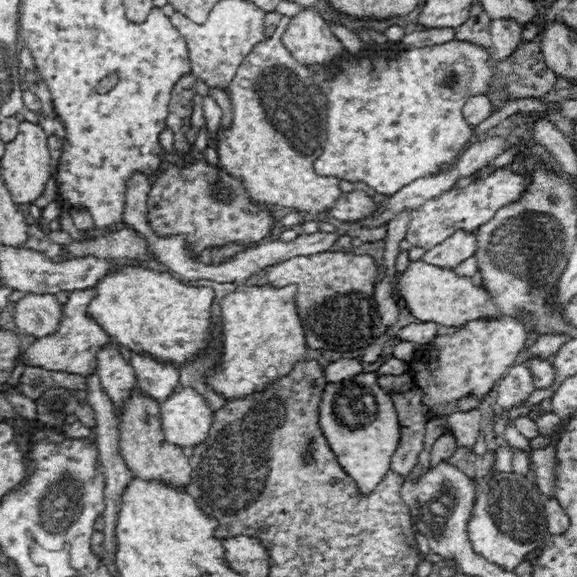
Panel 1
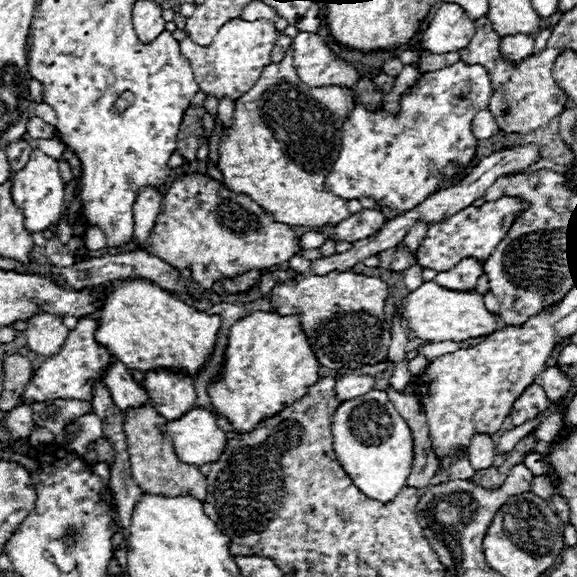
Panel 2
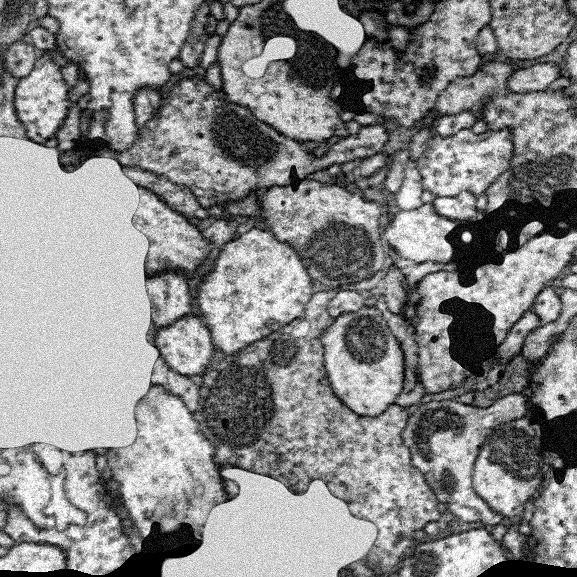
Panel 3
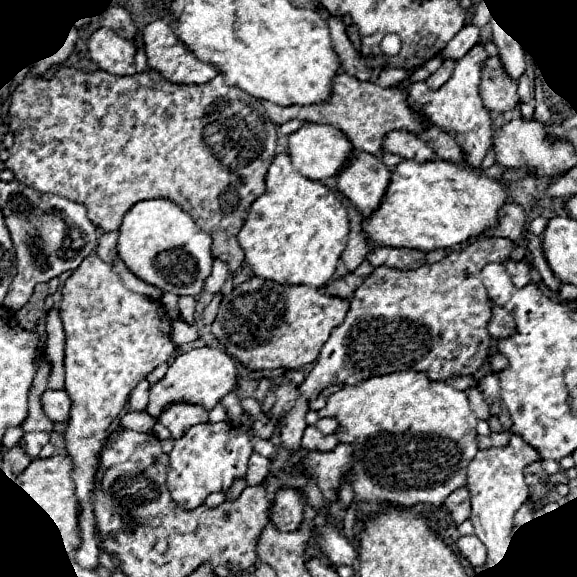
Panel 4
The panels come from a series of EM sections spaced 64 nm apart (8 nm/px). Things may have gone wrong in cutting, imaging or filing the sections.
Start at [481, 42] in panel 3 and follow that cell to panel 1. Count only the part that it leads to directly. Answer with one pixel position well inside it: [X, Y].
[478, 108]

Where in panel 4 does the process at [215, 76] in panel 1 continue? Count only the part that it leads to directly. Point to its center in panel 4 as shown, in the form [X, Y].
[495, 485]

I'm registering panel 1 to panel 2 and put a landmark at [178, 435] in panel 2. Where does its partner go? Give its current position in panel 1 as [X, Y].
[162, 410]

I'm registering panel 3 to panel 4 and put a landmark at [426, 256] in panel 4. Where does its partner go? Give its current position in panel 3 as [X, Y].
[162, 189]

